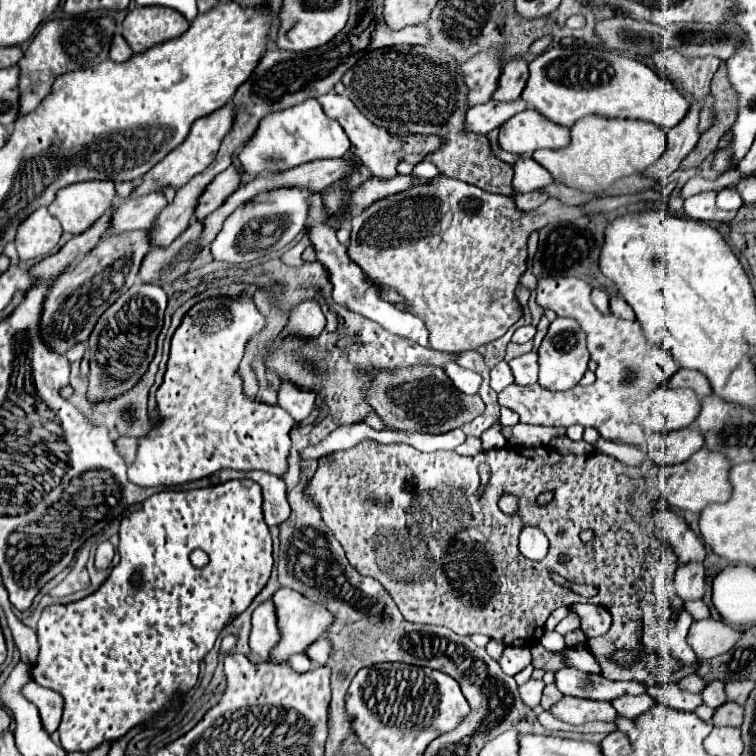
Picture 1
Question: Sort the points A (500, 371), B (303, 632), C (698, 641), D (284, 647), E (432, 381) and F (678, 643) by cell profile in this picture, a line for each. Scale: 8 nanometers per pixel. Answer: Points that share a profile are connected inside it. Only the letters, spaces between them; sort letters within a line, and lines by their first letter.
A
B D
C
E
F

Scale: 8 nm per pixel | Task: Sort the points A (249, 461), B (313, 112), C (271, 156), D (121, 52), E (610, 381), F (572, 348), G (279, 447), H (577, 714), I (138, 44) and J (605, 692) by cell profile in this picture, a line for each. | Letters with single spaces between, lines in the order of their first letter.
A G
B C
D
E
F
H
I
J

